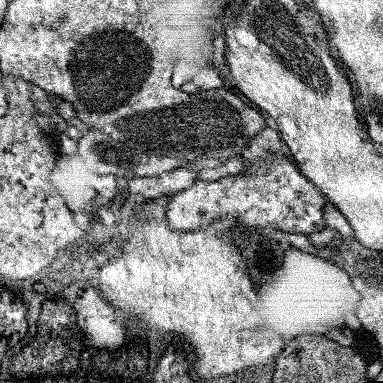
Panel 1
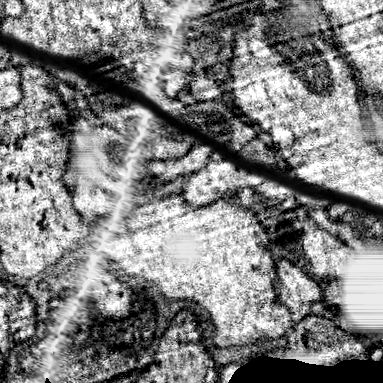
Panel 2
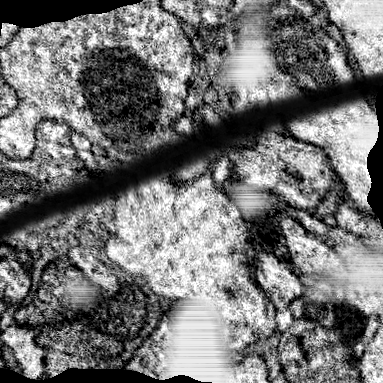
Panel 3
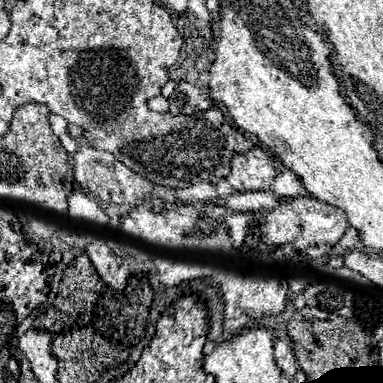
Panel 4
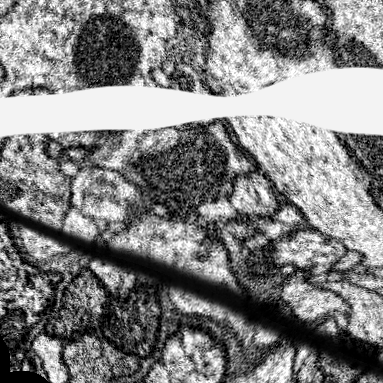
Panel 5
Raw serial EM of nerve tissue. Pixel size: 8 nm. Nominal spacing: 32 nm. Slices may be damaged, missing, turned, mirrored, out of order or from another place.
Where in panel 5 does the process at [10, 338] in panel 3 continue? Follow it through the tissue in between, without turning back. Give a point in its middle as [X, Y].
[49, 348]

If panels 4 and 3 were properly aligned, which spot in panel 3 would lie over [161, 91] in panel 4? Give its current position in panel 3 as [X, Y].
[181, 110]

